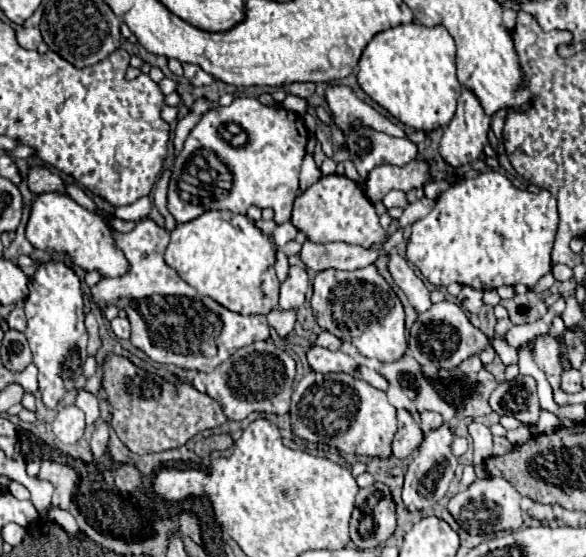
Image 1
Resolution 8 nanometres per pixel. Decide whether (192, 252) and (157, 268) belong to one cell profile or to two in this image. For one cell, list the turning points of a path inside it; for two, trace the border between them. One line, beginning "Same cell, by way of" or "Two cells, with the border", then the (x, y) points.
Two cells, with the border (170, 233), (170, 243), (165, 253), (166, 264), (174, 268), (178, 276), (186, 284), (195, 288), (200, 294), (209, 296), (216, 302)

